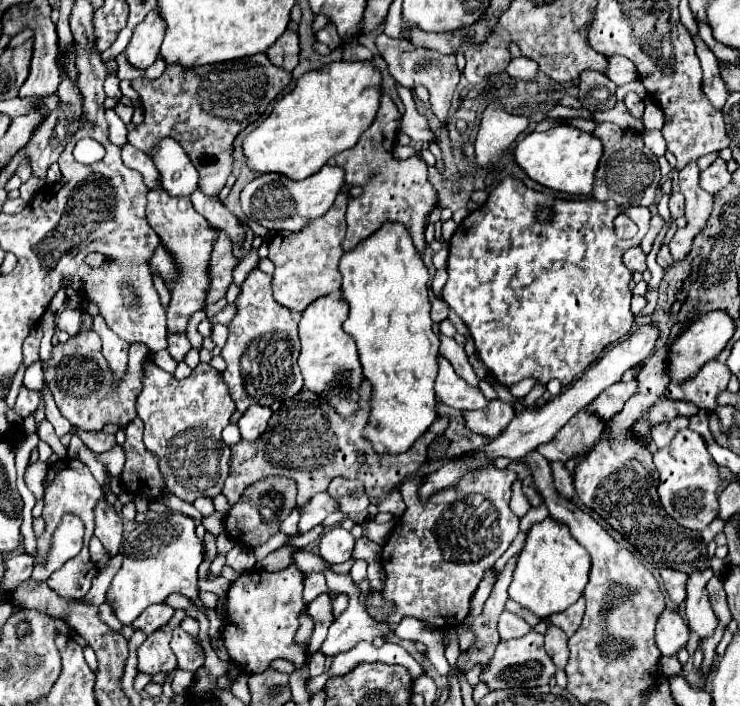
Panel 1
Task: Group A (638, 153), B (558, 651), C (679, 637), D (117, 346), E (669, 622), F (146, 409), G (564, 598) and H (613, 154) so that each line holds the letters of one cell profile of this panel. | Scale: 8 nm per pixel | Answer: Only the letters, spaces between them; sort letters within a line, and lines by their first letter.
A H
B
C E
D
F
G

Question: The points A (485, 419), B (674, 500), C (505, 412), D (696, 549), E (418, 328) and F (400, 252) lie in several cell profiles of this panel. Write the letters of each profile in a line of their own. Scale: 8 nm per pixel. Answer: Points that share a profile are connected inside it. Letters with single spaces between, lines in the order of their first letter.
A C
B
D
E F

